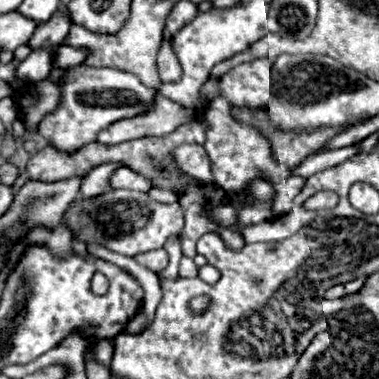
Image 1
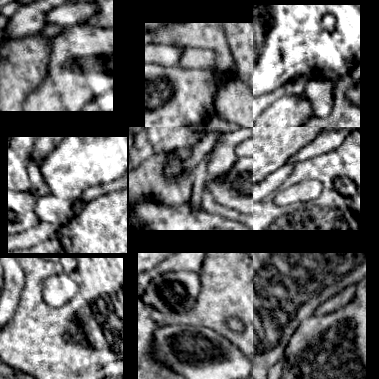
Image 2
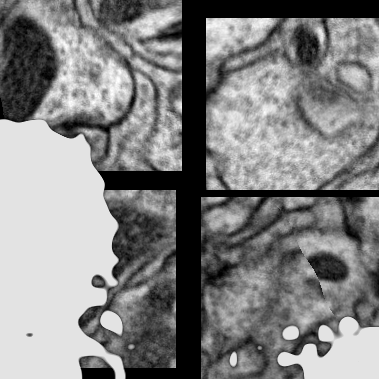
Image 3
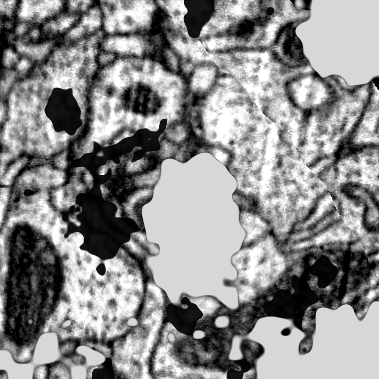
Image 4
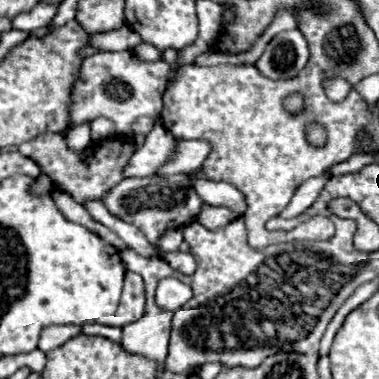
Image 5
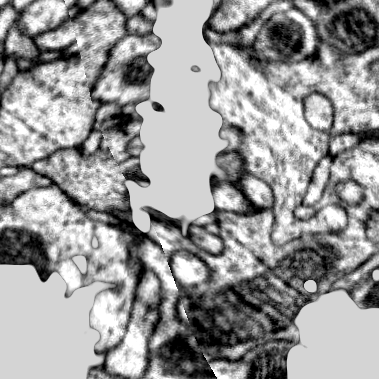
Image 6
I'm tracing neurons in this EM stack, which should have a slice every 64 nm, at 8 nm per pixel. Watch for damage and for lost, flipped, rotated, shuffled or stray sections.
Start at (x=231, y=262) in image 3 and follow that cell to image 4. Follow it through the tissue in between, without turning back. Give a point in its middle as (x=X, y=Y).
(x=38, y=52)

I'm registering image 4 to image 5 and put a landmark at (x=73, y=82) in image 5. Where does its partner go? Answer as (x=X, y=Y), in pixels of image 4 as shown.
(x=100, y=91)

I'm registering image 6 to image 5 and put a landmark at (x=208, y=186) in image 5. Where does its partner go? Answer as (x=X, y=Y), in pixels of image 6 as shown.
(x=237, y=179)

